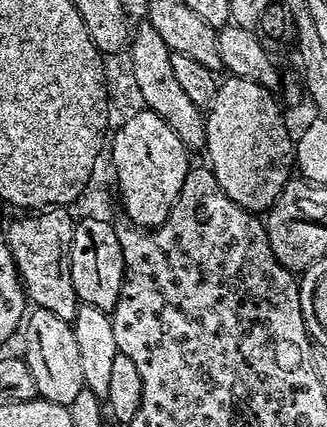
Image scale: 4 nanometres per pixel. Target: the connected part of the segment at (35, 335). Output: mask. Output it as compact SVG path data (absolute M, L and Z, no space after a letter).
M35 306L26 315L25 329L22 334L24 342L21 354L27 360L29 372L33 372L36 395L47 402L55 402L58 406L70 407L73 396L77 396L77 392L85 388L74 325L61 320L61 316L53 316L53 312L45 308Z

